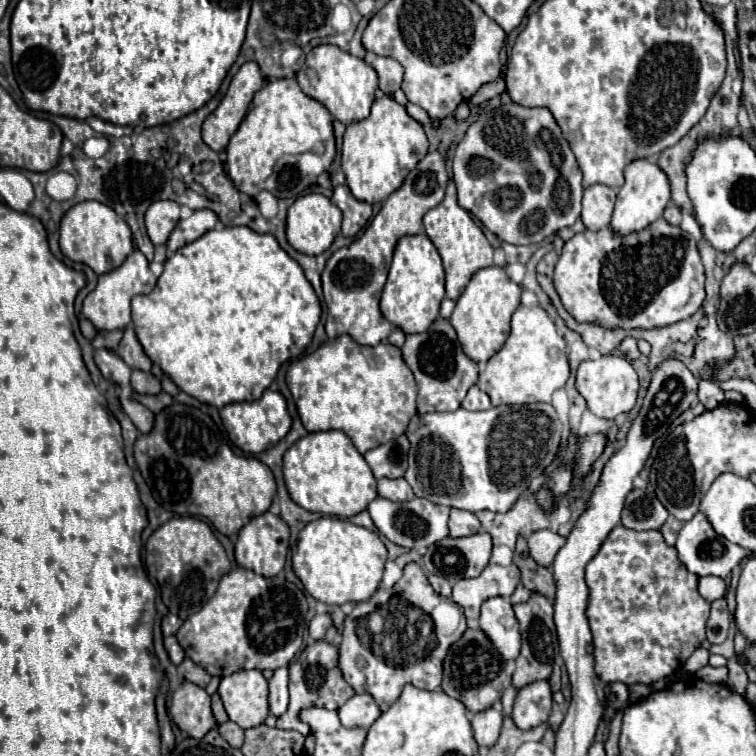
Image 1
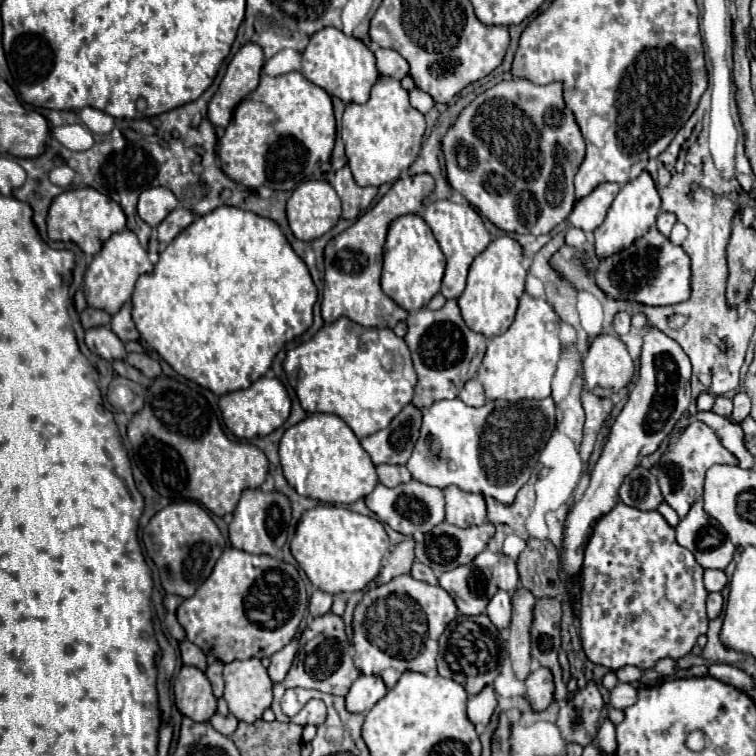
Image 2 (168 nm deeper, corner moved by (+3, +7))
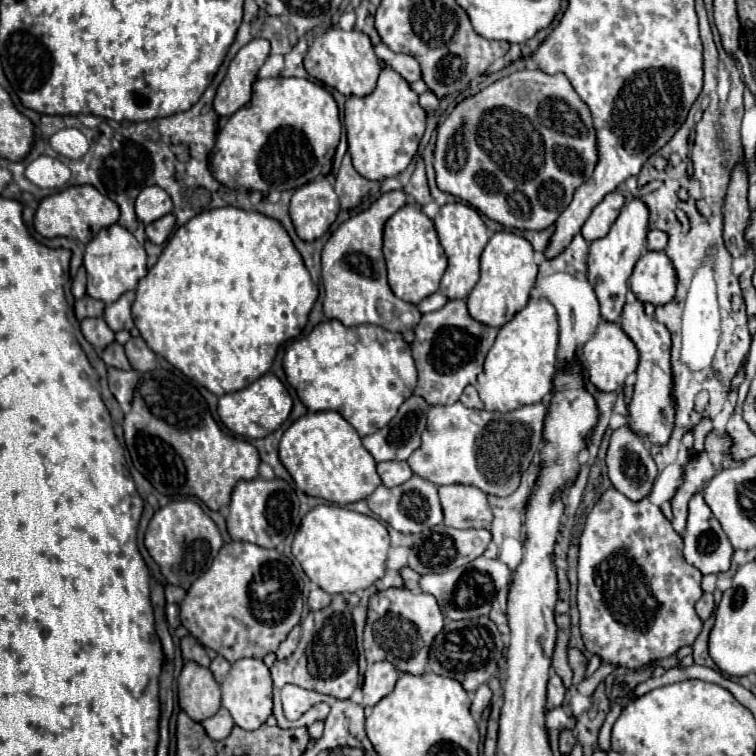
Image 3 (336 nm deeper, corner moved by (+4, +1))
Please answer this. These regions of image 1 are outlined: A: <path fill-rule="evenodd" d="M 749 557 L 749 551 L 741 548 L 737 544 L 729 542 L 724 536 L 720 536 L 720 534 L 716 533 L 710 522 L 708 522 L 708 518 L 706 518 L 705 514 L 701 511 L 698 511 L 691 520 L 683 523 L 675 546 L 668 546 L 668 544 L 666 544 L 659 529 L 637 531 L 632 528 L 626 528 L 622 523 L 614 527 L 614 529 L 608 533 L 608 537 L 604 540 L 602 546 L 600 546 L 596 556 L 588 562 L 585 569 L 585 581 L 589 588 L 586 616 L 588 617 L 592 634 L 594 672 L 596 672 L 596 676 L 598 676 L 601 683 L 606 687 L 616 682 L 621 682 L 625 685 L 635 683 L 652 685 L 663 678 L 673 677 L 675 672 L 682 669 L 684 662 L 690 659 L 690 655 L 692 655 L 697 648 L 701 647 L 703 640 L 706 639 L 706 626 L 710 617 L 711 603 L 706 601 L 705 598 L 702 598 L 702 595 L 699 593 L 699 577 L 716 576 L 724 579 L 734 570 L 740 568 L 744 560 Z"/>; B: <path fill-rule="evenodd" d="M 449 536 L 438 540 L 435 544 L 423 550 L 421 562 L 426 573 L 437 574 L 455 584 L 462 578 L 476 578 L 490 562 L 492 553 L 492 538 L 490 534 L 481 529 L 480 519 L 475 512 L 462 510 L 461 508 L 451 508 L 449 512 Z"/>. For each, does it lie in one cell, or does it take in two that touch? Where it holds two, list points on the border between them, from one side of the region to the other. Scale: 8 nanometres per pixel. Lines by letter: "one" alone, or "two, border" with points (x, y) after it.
A: two, border (675, 546), (681, 563), (689, 571), (699, 576)
B: two, border (481, 530), (465, 536), (453, 537), (449, 535)

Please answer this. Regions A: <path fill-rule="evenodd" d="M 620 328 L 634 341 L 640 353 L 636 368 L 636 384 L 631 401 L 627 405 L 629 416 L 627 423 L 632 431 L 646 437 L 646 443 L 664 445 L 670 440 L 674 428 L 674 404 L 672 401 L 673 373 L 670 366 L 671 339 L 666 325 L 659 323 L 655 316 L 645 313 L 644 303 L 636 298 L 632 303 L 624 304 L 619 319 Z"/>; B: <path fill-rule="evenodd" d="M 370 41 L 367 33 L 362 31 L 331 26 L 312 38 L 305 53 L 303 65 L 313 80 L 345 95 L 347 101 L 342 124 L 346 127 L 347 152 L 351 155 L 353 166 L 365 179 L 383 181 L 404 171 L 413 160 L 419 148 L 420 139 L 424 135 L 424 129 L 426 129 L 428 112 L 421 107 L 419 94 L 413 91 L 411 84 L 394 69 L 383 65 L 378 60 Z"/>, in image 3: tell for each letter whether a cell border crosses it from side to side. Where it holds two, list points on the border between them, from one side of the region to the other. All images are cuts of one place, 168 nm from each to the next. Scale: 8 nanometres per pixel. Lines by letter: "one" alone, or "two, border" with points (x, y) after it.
A: one
B: two, border (383, 65), (377, 76), (375, 86), (370, 92), (363, 95), (351, 94), (347, 98)

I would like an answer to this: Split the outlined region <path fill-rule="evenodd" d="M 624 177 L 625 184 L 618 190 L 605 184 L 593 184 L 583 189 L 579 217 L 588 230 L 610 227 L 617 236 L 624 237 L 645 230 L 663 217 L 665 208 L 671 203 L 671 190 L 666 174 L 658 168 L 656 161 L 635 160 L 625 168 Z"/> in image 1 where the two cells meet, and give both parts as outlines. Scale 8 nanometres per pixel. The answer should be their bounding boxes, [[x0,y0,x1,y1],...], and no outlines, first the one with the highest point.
[[609,159,671,237],[579,184,617,231]]

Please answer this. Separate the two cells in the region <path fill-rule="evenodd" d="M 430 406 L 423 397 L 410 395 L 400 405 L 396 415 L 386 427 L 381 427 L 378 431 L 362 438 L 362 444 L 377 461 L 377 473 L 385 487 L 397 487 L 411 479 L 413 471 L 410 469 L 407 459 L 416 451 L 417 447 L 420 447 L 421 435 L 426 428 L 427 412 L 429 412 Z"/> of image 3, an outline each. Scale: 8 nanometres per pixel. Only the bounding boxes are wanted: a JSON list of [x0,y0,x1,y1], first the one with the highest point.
[[362,395,430,463],[377,461,413,487]]

